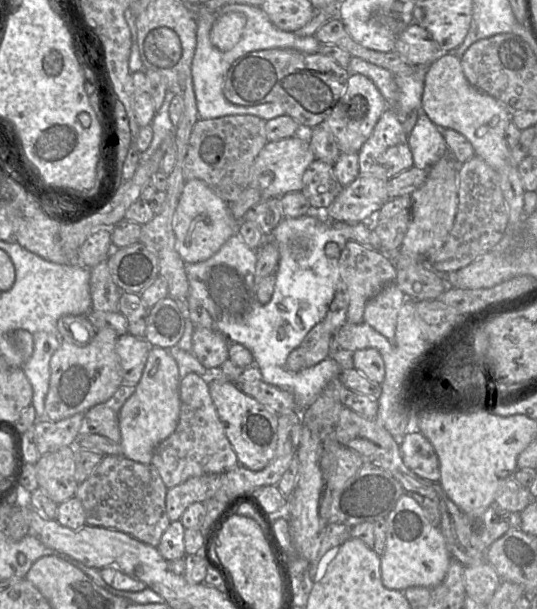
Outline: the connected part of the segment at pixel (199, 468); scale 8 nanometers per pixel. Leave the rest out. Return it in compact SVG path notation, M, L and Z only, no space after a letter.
M188 373L180 381L180 400L178 425L175 431L156 447L150 463L158 470L168 488L192 477L223 473L240 464L212 400L209 383L197 373Z

